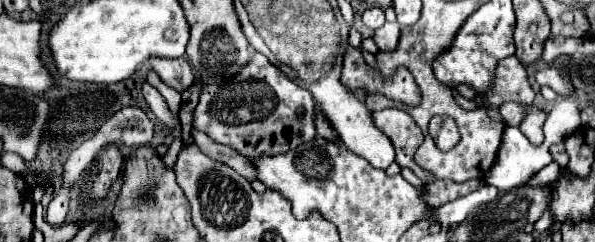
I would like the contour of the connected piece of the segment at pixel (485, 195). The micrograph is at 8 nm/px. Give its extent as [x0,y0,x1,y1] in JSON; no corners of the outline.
[433,184,499,226]

